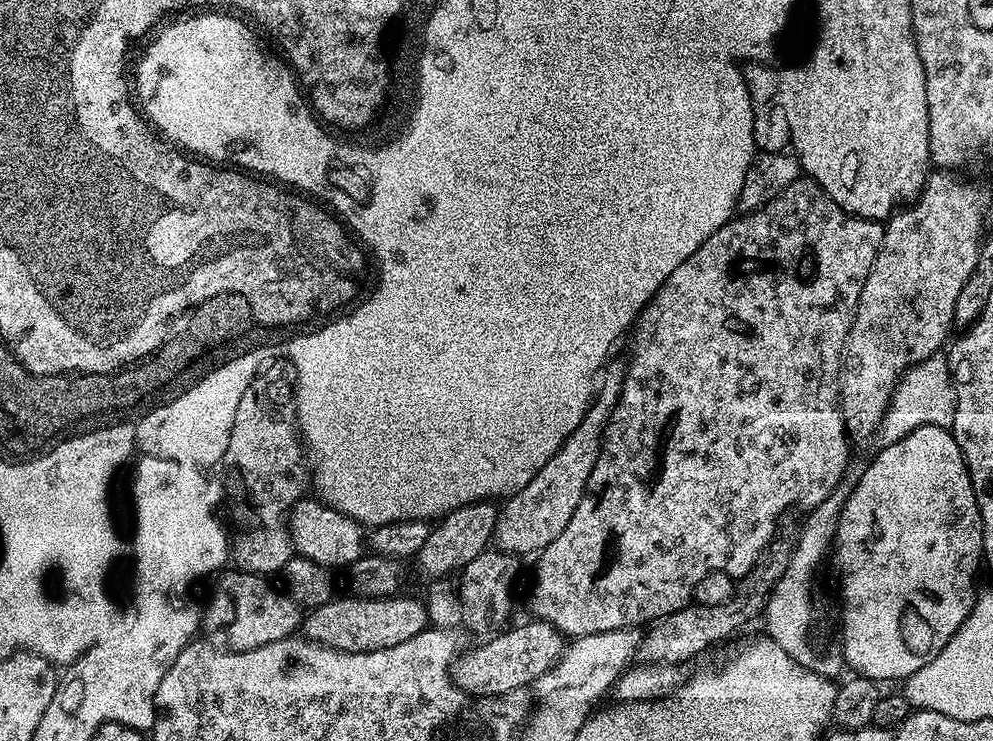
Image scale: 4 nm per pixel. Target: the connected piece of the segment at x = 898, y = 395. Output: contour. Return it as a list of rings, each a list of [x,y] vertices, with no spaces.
[[[940,354],[912,365],[903,374],[892,392],[891,402],[877,432],[876,438],[881,445],[900,441],[922,425],[936,425],[949,429],[954,420],[956,409],[956,389],[952,382],[947,359]]]

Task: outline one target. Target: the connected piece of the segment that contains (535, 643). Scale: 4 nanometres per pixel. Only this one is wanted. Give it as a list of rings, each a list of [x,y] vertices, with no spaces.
[[[533,619],[531,623],[497,631],[491,638],[485,639],[488,640],[485,644],[457,655],[450,669],[453,682],[466,694],[472,695],[473,692],[476,698],[506,694],[506,690],[515,688],[528,688],[558,663],[566,647],[564,633],[553,624],[538,619]]]

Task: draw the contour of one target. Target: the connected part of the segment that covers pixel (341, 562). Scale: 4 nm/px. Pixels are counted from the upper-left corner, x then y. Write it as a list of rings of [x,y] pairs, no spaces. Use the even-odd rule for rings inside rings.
[[[305,498],[296,501],[287,509],[286,523],[292,547],[299,555],[310,558],[329,570],[347,569],[366,552],[366,528],[354,518],[343,516],[335,508],[319,499]]]

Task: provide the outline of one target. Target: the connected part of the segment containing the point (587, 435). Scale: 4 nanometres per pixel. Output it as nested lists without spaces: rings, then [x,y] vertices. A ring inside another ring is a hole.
[[[615,358],[609,359],[605,363],[602,375],[594,388],[592,403],[588,405],[582,422],[578,422],[574,434],[570,434],[568,441],[557,450],[554,458],[550,458],[550,462],[546,462],[546,466],[542,466],[542,470],[538,470],[534,479],[526,482],[523,490],[503,501],[504,508],[502,504],[496,513],[496,535],[494,537],[495,547],[499,551],[510,552],[520,558],[524,558],[527,552],[539,554],[544,551],[546,546],[550,546],[550,542],[554,542],[554,538],[558,538],[558,534],[562,534],[562,530],[566,530],[566,522],[570,522],[570,518],[574,518],[574,510],[578,510],[578,502],[582,502],[588,479],[600,457],[600,445],[604,443],[604,431],[608,429],[608,424],[612,421],[612,411],[616,409],[620,391],[624,385],[625,371],[625,365],[619,364]]]

